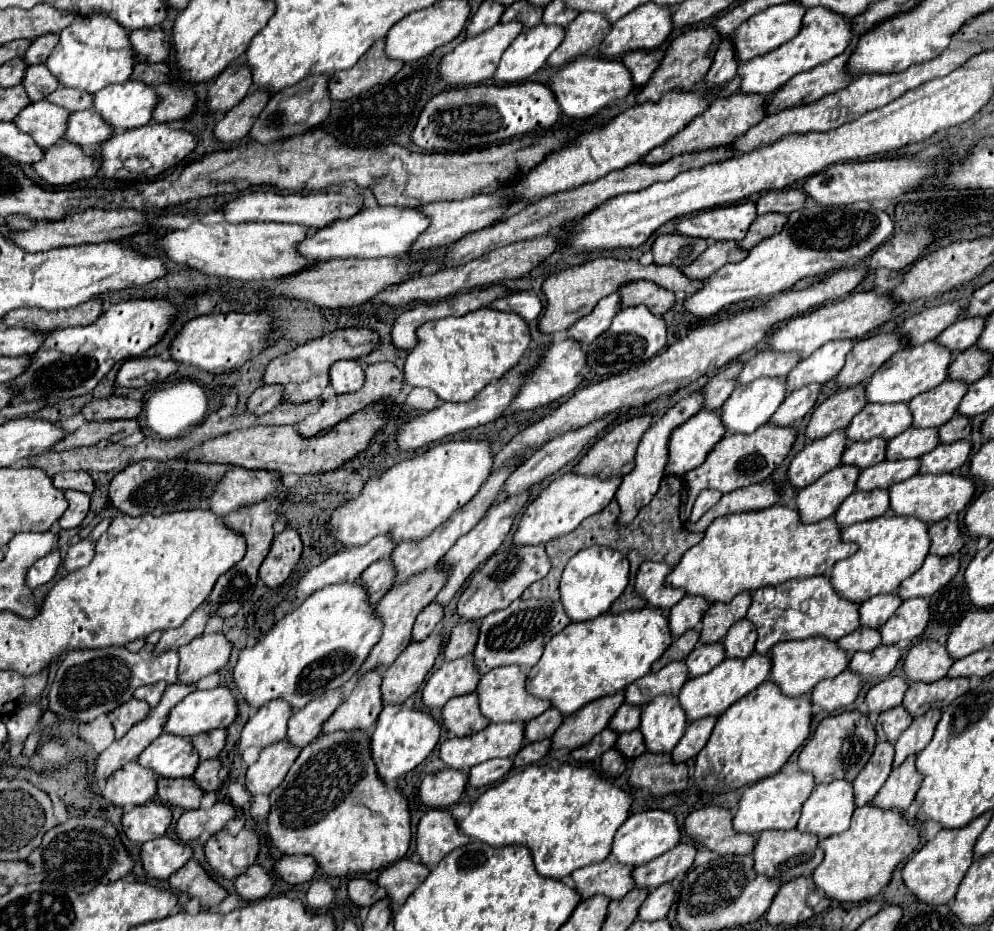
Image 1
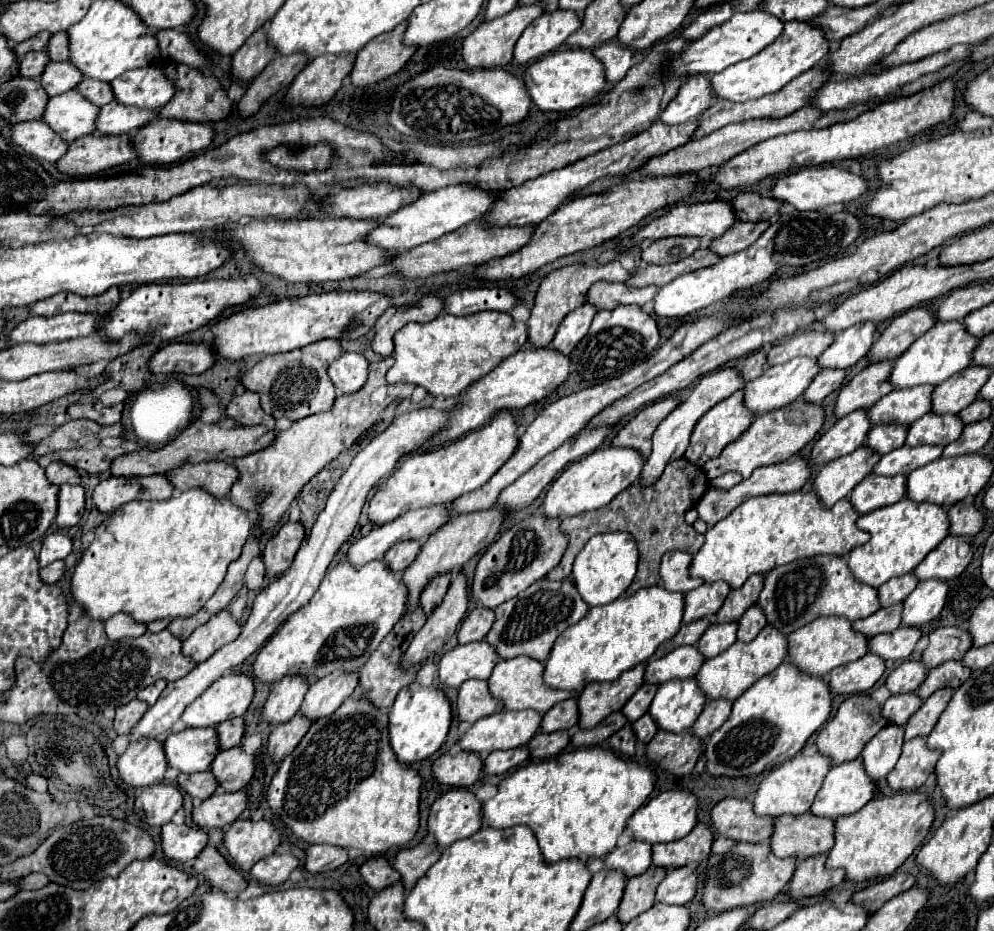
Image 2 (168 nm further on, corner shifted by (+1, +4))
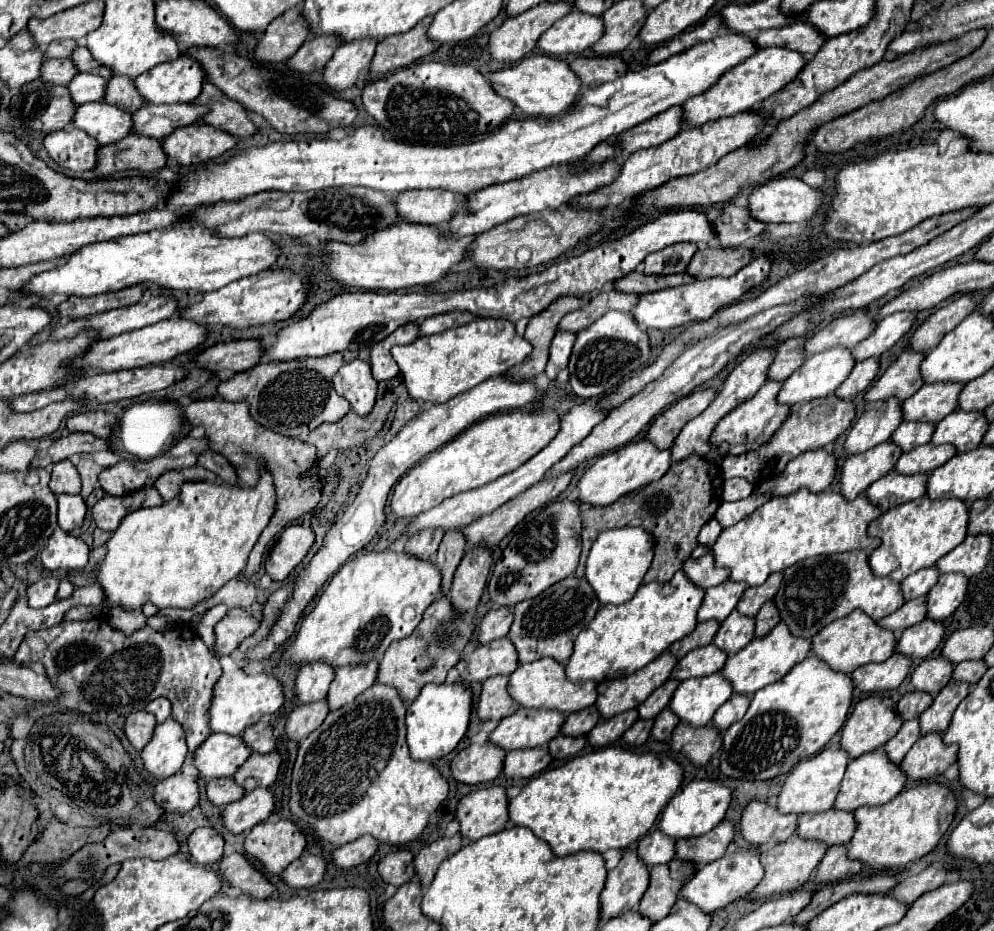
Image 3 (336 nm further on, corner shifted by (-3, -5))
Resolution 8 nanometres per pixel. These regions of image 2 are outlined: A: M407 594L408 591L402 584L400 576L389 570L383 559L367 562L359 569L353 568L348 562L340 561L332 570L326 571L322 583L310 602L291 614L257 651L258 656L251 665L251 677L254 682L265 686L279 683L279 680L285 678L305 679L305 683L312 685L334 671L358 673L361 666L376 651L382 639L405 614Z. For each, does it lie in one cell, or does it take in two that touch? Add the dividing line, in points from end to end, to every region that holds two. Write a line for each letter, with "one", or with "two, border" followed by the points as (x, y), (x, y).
A: one

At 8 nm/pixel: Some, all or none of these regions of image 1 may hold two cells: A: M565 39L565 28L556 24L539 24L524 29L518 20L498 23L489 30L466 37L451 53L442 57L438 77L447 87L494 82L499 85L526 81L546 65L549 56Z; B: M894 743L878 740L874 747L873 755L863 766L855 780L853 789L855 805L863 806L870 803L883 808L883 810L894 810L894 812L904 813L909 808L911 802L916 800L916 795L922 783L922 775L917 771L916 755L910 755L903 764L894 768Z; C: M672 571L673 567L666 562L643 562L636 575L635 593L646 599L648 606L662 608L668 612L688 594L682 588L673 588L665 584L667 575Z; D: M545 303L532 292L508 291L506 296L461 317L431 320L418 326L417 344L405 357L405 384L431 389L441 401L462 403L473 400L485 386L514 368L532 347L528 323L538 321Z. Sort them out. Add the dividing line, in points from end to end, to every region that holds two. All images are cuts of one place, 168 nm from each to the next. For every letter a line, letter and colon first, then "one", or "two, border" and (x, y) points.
A: two, border (524, 30), (504, 50), (492, 75), (492, 81)
B: two, border (894, 768), (883, 785), (871, 802)
C: one
D: two, border (485, 307), (517, 313), (527, 323)

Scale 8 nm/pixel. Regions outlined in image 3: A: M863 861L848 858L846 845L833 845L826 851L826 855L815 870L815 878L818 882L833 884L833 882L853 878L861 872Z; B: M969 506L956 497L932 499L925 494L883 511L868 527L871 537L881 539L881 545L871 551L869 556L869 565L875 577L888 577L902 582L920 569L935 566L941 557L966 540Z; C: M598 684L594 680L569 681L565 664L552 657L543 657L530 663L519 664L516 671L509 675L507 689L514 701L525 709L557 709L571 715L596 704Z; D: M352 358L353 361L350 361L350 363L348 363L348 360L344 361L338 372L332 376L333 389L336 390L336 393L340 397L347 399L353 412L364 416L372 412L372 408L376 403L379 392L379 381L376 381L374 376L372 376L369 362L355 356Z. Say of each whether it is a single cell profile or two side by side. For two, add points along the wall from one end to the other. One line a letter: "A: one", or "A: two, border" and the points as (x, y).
A: one
B: one
C: one
D: one

